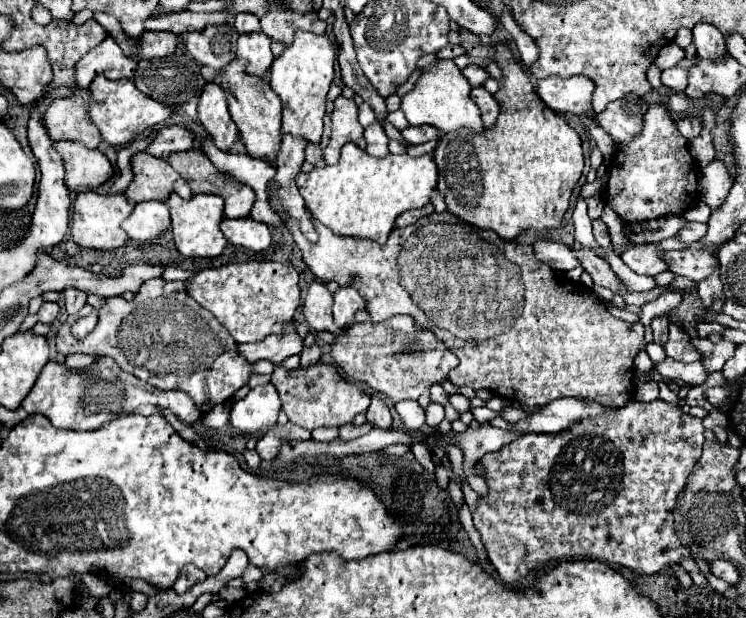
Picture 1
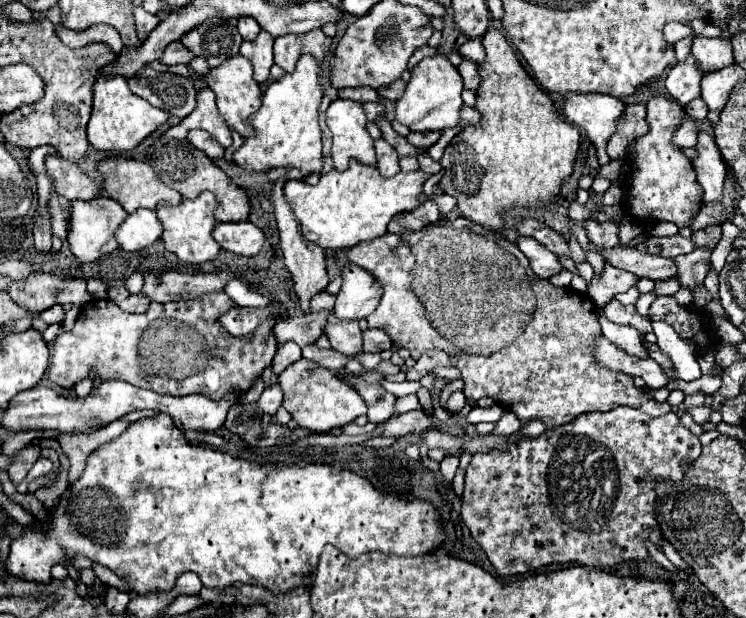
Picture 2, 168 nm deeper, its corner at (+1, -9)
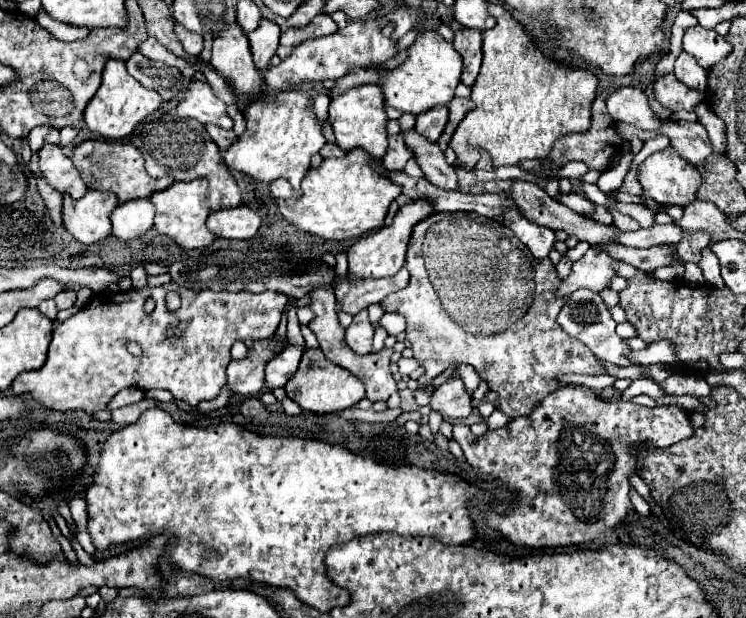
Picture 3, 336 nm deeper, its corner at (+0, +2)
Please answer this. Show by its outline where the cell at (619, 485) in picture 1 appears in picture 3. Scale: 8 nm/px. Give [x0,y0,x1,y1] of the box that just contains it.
[453,387,693,549]

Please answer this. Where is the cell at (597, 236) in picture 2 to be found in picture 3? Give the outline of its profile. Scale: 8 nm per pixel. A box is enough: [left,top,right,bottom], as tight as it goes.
[557,191,593,215]

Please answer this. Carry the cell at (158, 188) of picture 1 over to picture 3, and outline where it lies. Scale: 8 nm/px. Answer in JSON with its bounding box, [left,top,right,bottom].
[69,141,173,203]

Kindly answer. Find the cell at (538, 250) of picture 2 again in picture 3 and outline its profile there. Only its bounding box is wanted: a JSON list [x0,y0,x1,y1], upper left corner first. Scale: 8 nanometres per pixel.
[501,209,555,259]

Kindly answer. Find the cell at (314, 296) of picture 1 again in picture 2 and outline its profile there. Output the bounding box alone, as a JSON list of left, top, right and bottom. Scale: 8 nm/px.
[324,314,362,354]

